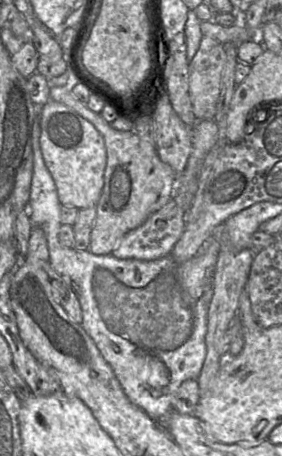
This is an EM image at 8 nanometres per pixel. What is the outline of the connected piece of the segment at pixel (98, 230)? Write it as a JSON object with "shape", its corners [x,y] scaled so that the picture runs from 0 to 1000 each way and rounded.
{"shape":[[[230,189],[181,191],[177,215],[255,237],[309,261],[369,303],[379,338],[369,406],[340,450],[340,482],[319,515],[312,548],[337,559],[397,557],[454,509],[504,493],[543,467],[613,434],[628,384],[603,362],[564,346],[550,320],[500,309],[472,287],[426,287],[401,281],[355,248],[323,243]]]}

